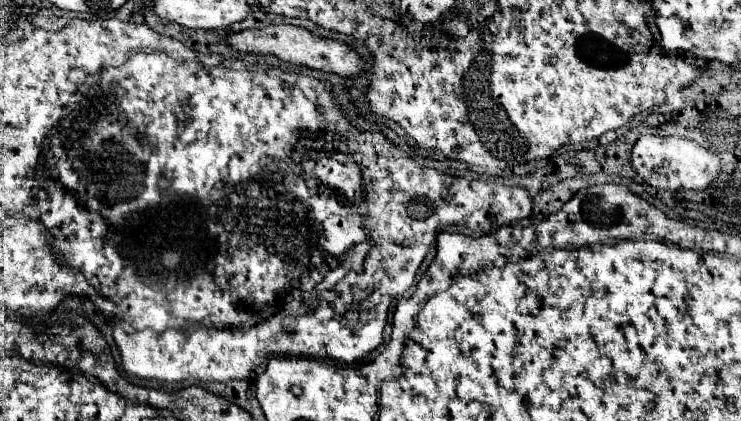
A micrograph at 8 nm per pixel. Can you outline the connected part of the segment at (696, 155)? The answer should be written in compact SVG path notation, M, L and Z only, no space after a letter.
M641 136L631 152L631 162L637 170L637 174L653 188L663 188L663 190L705 190L719 174L721 174L721 158L703 146L699 146L693 140L679 138L679 136L669 136L669 138L659 138L659 136Z

